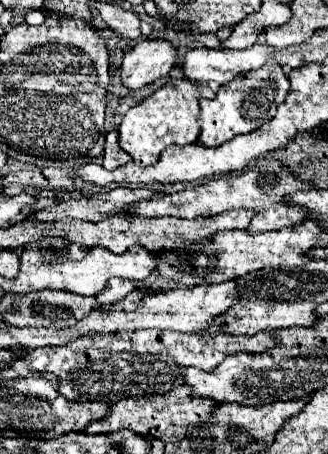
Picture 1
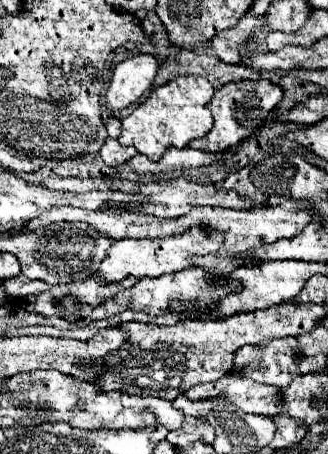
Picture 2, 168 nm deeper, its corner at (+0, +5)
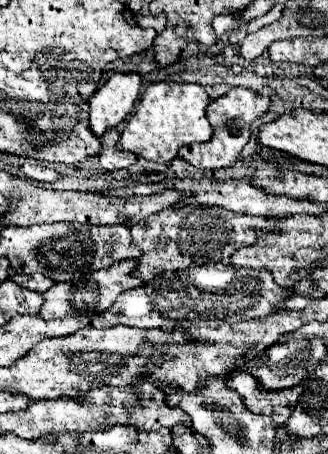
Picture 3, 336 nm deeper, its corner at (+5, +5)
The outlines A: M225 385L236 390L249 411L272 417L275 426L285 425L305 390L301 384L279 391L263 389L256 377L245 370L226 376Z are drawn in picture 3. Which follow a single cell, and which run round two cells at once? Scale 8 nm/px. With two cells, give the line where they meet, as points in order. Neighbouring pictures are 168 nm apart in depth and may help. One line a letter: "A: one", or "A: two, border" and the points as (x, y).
A: one

